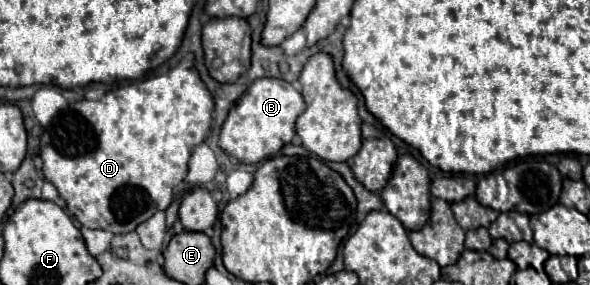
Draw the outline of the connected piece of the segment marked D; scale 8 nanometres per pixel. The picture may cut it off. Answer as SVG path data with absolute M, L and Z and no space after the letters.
M190 53L166 74L122 85L98 101L82 99L70 103L42 133L40 155L44 159L44 177L54 183L68 209L84 227L104 229L114 235L130 233L172 203L172 191L186 177L192 149L210 131L212 109L214 99L194 68L194 56Z

